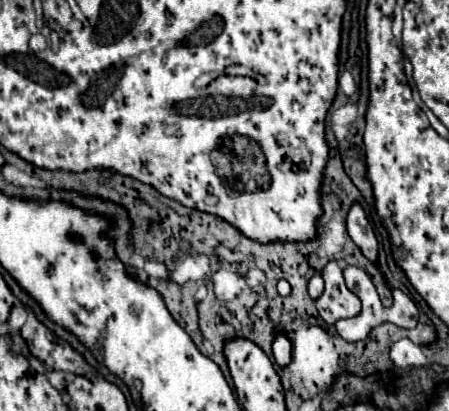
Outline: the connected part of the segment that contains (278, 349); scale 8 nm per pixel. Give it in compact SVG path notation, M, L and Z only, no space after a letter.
M276 328L276 334L274 338L274 345L272 345L272 351L274 351L274 359L278 365L288 365L290 363L290 339L282 328Z

